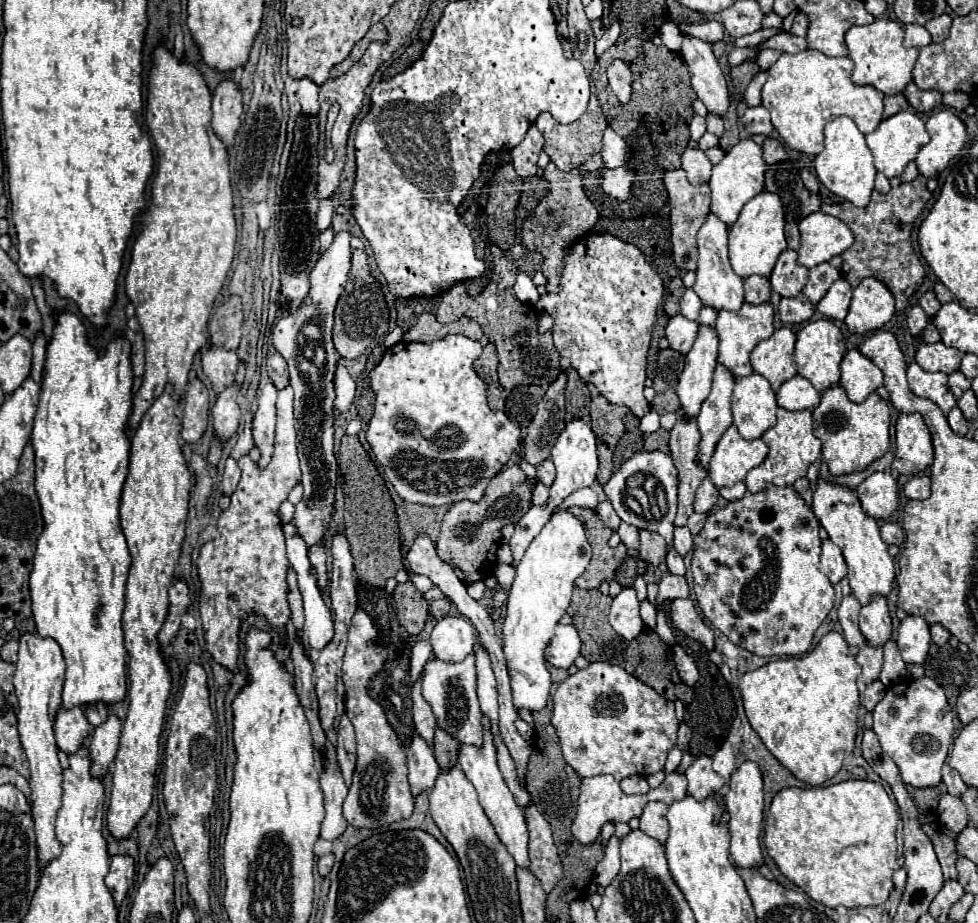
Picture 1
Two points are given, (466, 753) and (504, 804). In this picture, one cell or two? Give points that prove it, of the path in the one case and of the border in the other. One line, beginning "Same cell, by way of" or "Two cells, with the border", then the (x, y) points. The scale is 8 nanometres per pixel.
Same cell, by way of (498, 789)

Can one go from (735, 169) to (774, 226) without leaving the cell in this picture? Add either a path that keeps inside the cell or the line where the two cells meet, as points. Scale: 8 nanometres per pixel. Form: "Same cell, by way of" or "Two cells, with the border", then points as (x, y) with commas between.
Two cells, with the border (729, 228), (738, 220), (744, 205), (764, 190)

